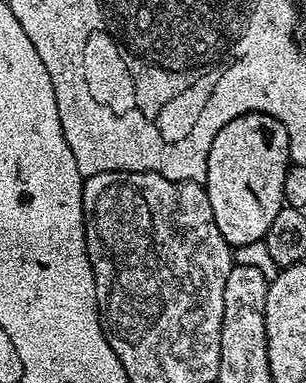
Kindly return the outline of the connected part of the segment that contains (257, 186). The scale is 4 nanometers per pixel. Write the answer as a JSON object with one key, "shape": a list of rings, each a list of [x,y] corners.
{"shape":[[[251,111],[242,117],[234,117],[230,125],[218,129],[218,137],[214,137],[210,145],[206,190],[210,209],[214,209],[214,225],[218,225],[218,233],[222,233],[229,247],[235,249],[263,240],[274,217],[278,217],[281,207],[285,206],[284,182],[289,166],[288,134],[282,121],[261,111]]]}

